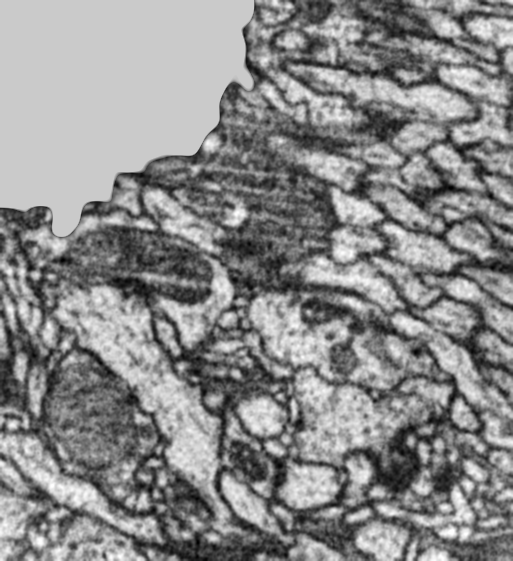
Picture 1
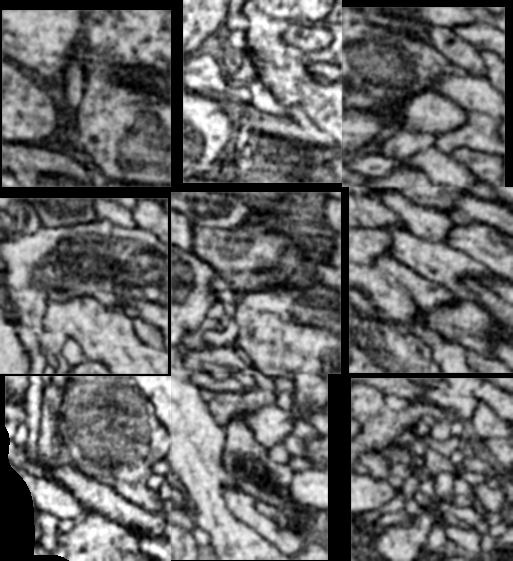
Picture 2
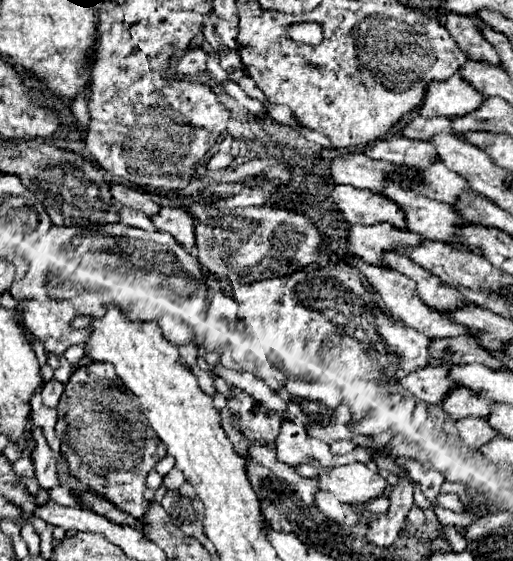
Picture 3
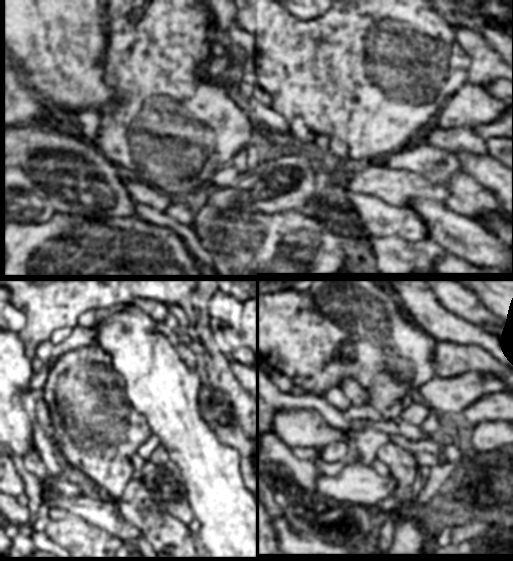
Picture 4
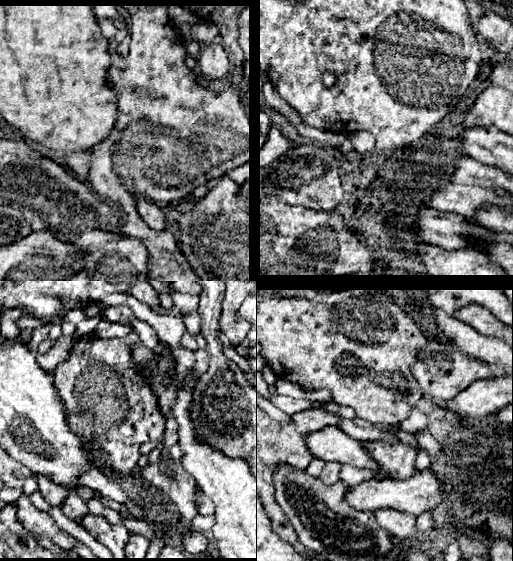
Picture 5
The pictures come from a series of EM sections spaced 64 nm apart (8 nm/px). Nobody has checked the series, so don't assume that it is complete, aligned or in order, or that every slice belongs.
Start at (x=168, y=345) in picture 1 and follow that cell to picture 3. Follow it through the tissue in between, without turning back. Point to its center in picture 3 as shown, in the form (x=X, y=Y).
(x=177, y=334)

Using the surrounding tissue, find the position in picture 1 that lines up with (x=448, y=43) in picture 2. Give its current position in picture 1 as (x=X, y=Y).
(x=468, y=38)

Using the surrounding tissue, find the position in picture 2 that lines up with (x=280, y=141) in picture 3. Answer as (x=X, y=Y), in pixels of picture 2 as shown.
(x=292, y=148)

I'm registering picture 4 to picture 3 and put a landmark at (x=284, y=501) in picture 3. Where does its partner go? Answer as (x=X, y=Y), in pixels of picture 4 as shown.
(x=274, y=479)

